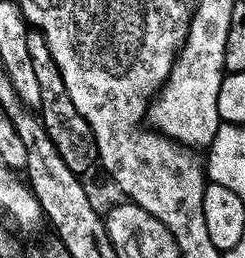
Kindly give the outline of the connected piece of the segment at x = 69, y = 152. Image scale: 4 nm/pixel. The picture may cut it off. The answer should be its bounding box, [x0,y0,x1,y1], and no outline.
[27,28,98,176]

